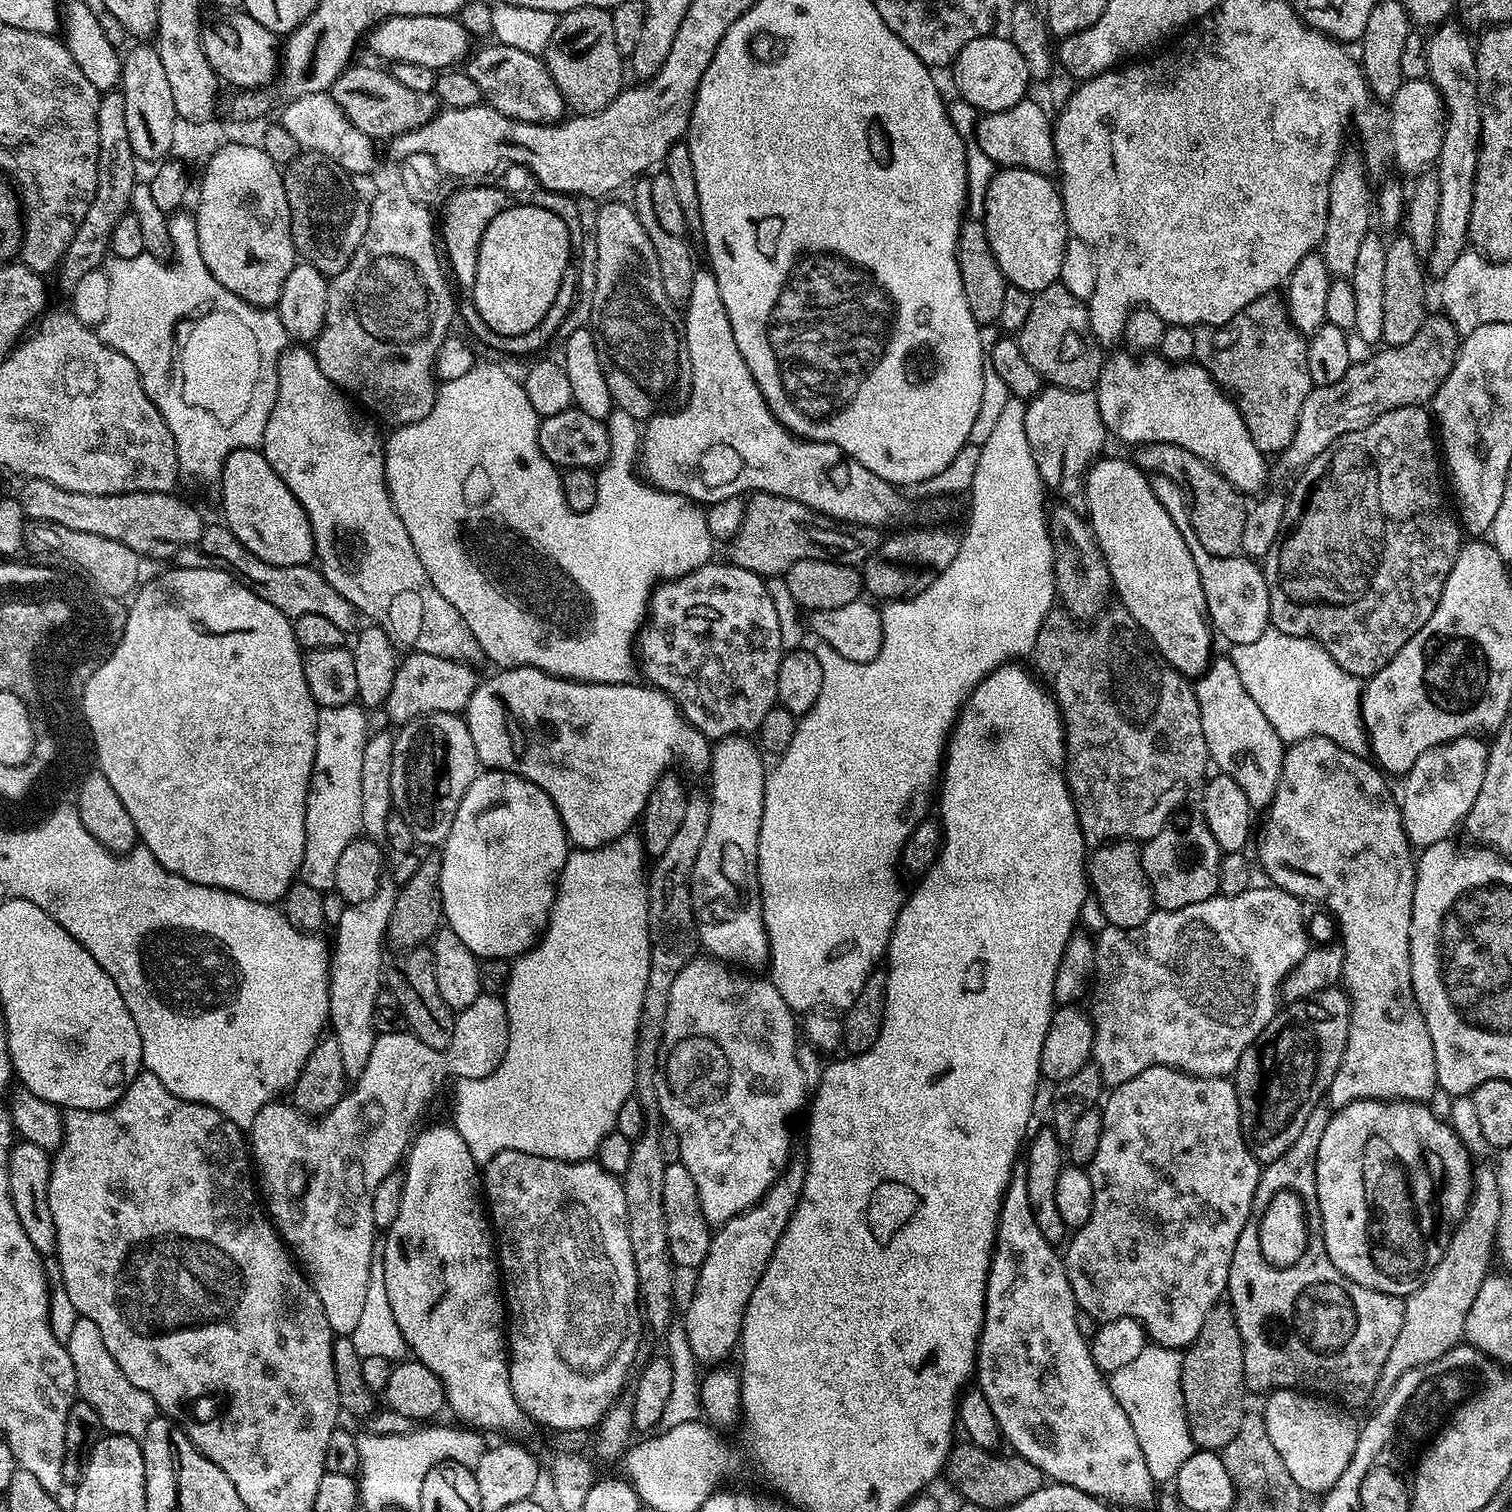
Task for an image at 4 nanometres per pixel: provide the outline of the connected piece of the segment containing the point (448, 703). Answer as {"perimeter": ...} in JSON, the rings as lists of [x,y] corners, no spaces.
{"perimeter":[[[413,652],[399,661],[394,686],[388,695],[386,711],[396,726],[403,726],[420,716],[435,712],[463,713],[478,683],[478,675],[471,663],[450,658],[438,658],[434,654]]]}

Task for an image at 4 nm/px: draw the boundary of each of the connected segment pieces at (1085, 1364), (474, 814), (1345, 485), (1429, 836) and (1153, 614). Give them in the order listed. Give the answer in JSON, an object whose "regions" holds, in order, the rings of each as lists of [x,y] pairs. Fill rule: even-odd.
{"regions":[[[[1017,1166],[1013,1168],[1012,1180],[1008,1184],[1008,1189],[1004,1191],[1000,1217],[996,1223],[996,1246],[992,1250],[992,1264],[988,1267],[988,1285],[984,1299],[984,1325],[980,1331],[980,1343],[976,1345],[975,1379],[978,1381],[978,1387],[982,1390],[982,1394],[986,1394],[986,1402],[990,1402],[990,1410],[994,1410],[994,1418],[998,1418],[1001,1437],[1006,1441],[1006,1444],[1012,1447],[1009,1449],[1015,1455],[1034,1462],[1034,1466],[1038,1466],[1040,1473],[1049,1481],[1069,1484],[1070,1487],[1082,1490],[1086,1495],[1094,1496],[1097,1500],[1107,1502],[1112,1506],[1121,1504],[1124,1508],[1144,1508],[1151,1500],[1153,1503],[1158,1492],[1157,1485],[1152,1479],[1150,1470],[1146,1470],[1146,1458],[1142,1454],[1142,1446],[1138,1446],[1138,1434],[1134,1434],[1134,1426],[1130,1426],[1130,1418],[1126,1418],[1126,1410],[1122,1410],[1122,1406],[1118,1406],[1118,1398],[1114,1398],[1105,1373],[1101,1372],[1100,1367],[1094,1362],[1089,1341],[1086,1336],[1080,1333],[1080,1324],[1076,1321],[1078,1309],[1074,1290],[1070,1286],[1070,1278],[1064,1269],[1061,1253],[1049,1240],[1042,1238],[1042,1230],[1038,1230],[1038,1222],[1034,1222],[1030,1194],[1026,1190],[1027,1173],[1027,1167]]],[[[484,770],[481,771],[475,778],[471,786],[466,790],[466,794],[462,798],[462,802],[458,806],[458,814],[454,818],[454,826],[450,826],[450,834],[447,840],[442,845],[442,855],[440,856],[440,897],[444,903],[444,911],[442,913],[443,919],[446,921],[447,927],[454,930],[454,934],[458,934],[458,938],[462,938],[462,942],[466,942],[466,946],[477,958],[483,958],[486,960],[508,960],[509,958],[515,958],[528,951],[529,948],[533,947],[541,939],[542,933],[548,926],[548,915],[552,913],[552,904],[556,901],[556,894],[558,891],[558,885],[560,883],[560,875],[564,872],[564,864],[568,860],[570,855],[570,841],[566,830],[562,826],[562,818],[558,814],[558,810],[554,806],[554,802],[551,798],[544,793],[538,785],[534,782],[530,782],[526,778],[516,776],[512,772],[497,772],[495,770]]],[[[1424,406],[1390,410],[1364,428],[1340,436],[1325,452],[1314,457],[1308,467],[1299,473],[1297,480],[1300,481],[1293,486],[1292,493],[1287,493],[1280,533],[1262,560],[1266,590],[1270,594],[1271,627],[1291,636],[1306,636],[1317,640],[1328,651],[1330,658],[1334,658],[1334,662],[1338,662],[1338,666],[1342,666],[1342,670],[1352,676],[1367,678],[1378,674],[1378,670],[1382,670],[1382,666],[1386,666],[1386,662],[1390,662],[1394,654],[1398,654],[1398,650],[1402,650],[1402,646],[1406,646],[1406,642],[1410,642],[1410,638],[1414,638],[1414,634],[1426,626],[1426,622],[1430,622],[1430,614],[1434,614],[1438,598],[1442,598],[1446,578],[1450,578],[1450,570],[1454,570],[1454,558],[1458,558],[1460,553],[1462,528],[1457,517],[1453,513],[1451,516],[1444,505],[1440,472],[1442,476],[1442,456],[1434,435],[1434,420],[1429,409]]],[[[1479,735],[1460,736],[1445,744],[1426,750],[1414,762],[1414,766],[1403,777],[1404,800],[1399,801],[1400,817],[1404,823],[1404,833],[1413,849],[1423,850],[1440,840],[1453,835],[1456,824],[1463,821],[1482,790],[1482,778],[1486,774],[1489,745],[1483,744]]],[[[1128,458],[1104,459],[1089,467],[1082,500],[1088,503],[1086,516],[1110,570],[1115,595],[1120,595],[1124,611],[1138,622],[1171,668],[1185,678],[1200,676],[1214,656],[1214,629],[1208,619],[1200,564],[1192,557],[1193,545],[1184,541],[1175,518],[1156,497],[1143,468]]]]}

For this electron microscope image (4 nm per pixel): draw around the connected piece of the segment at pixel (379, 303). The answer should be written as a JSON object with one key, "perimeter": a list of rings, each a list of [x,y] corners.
{"perimeter":[[[393,186],[389,192],[388,189],[381,190],[370,201],[366,234],[362,238],[354,258],[350,258],[346,270],[342,270],[337,276],[329,279],[328,297],[326,298],[326,318],[324,319],[320,335],[314,341],[314,355],[318,366],[322,370],[322,374],[326,374],[326,378],[330,378],[330,382],[335,384],[337,388],[355,397],[377,421],[385,420],[386,423],[392,424],[391,426],[413,424],[422,418],[426,418],[426,414],[430,414],[438,391],[436,355],[442,346],[442,342],[450,335],[451,328],[448,327],[452,324],[452,292],[448,289],[449,277],[446,275],[446,268],[442,263],[441,253],[440,256],[436,253],[436,244],[438,248],[438,232],[434,227],[434,220],[432,224],[432,216],[428,213],[428,208],[429,205],[427,203],[410,198],[410,194],[406,194],[403,188],[399,186]]]}

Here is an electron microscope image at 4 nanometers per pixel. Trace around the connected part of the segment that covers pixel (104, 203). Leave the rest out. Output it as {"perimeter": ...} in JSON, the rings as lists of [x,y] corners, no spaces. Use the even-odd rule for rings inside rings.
{"perimeter":[[[119,90],[101,95],[98,106],[98,186],[94,190],[94,202],[86,210],[86,218],[78,226],[70,246],[58,265],[58,277],[65,290],[71,290],[80,278],[99,269],[104,256],[109,255],[110,234],[118,226],[118,218],[129,215],[130,194],[138,182],[136,176],[138,157],[130,146],[130,133],[126,130],[126,102]]]}

